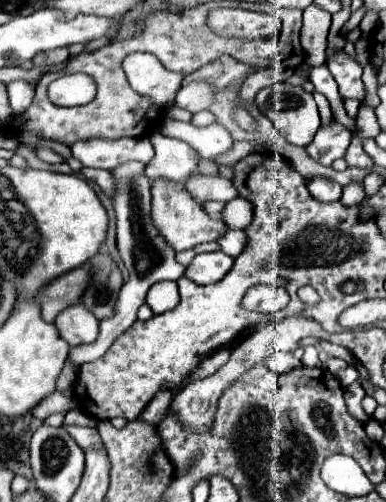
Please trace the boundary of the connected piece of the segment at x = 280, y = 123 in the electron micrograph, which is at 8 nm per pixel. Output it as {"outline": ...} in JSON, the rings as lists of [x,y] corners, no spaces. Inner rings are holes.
{"outline":[[[280,83],[274,87],[260,89],[256,95],[256,105],[258,105],[260,113],[264,113],[272,121],[272,125],[278,129],[278,133],[290,145],[308,147],[320,127],[320,117],[318,117],[318,107],[314,103],[314,97],[310,93],[306,93],[302,87],[292,87],[292,85]],[[288,119],[290,119],[290,123],[288,123]]]}

